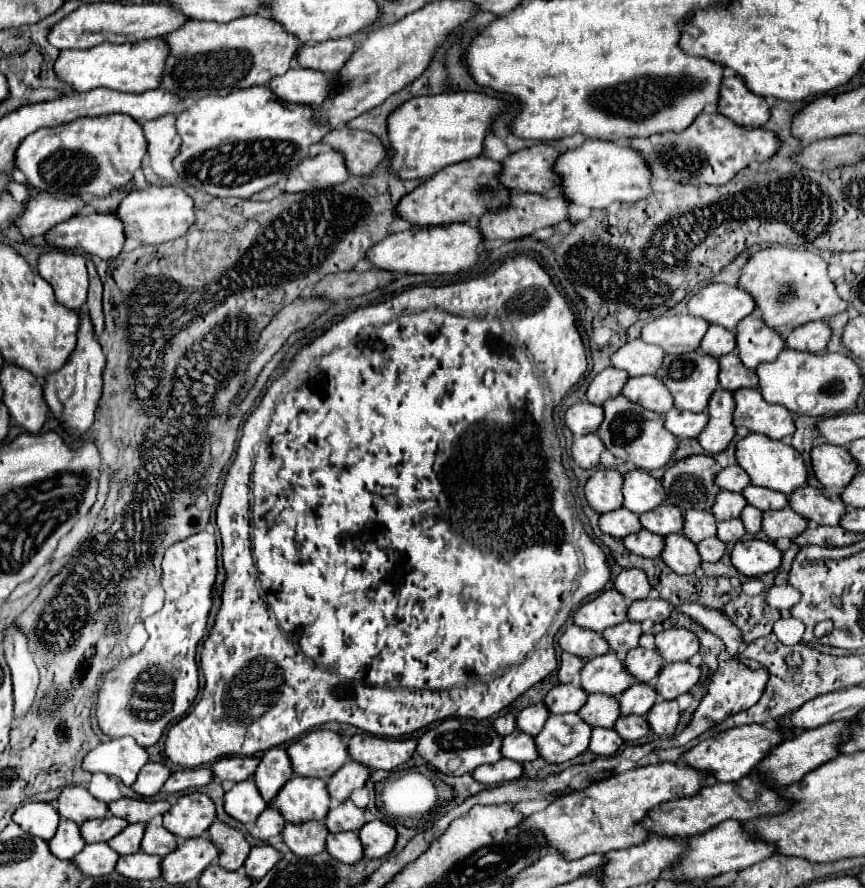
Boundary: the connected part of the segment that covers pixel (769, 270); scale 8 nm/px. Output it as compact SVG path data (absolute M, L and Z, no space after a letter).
M781 246L759 250L745 264L739 286L755 298L765 324L781 332L783 336L789 336L789 332L793 332L793 328L799 328L801 324L825 320L849 306L837 296L835 284L827 274L825 260L809 250L791 250Z

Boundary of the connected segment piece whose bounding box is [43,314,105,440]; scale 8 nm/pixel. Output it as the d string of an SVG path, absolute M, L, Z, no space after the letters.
M81 314L77 348L73 350L73 356L67 360L67 364L59 372L51 374L47 378L47 384L43 386L45 402L49 404L53 416L61 420L61 428L73 440L77 440L81 434L85 434L95 420L95 410L97 410L101 390L103 390L103 378L101 378L103 368L105 368L105 354L93 334L93 324L87 314Z

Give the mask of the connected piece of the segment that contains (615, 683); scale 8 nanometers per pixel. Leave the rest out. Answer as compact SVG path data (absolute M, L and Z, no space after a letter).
M613 650L603 656L589 658L581 670L581 686L587 694L609 694L619 696L633 684L633 676L625 672L625 664Z

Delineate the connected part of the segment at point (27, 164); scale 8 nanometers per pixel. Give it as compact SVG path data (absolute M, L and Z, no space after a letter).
M105 114L33 132L17 148L17 168L41 192L87 192L105 198L133 180L133 172L141 168L145 156L143 126L125 114Z

